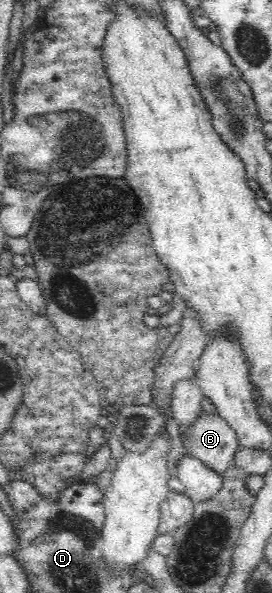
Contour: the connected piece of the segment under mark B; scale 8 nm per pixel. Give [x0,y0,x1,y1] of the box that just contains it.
[180,410,239,476]

